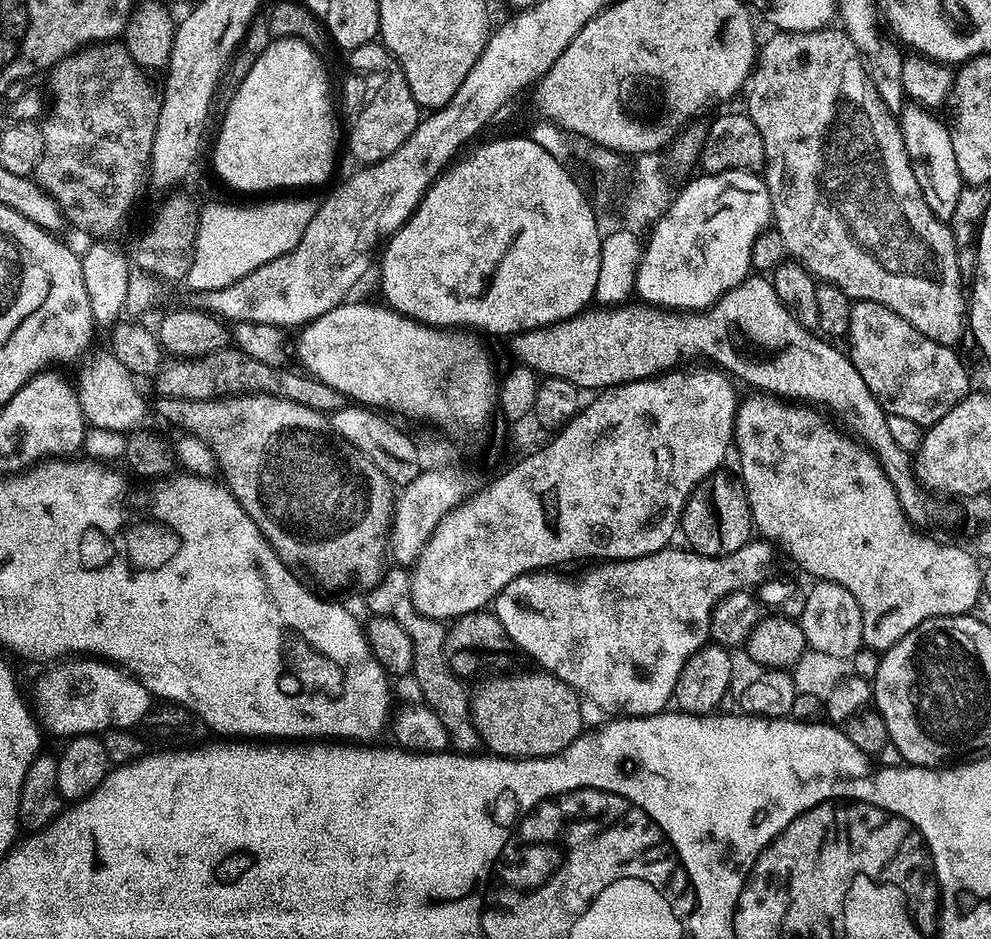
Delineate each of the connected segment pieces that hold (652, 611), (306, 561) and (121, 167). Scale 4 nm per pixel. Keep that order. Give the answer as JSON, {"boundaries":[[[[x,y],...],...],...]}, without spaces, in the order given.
{"boundaries":[[[[753,538],[738,550],[734,550],[725,556],[699,556],[698,553],[689,550],[687,547],[669,546],[658,550],[654,554],[646,554],[642,558],[633,560],[617,560],[615,562],[604,562],[593,572],[588,573],[580,582],[574,584],[570,580],[563,580],[560,576],[555,576],[555,571],[541,570],[538,572],[525,572],[523,576],[514,578],[495,598],[494,615],[498,622],[510,634],[510,638],[515,642],[517,649],[524,652],[532,660],[537,660],[539,667],[543,671],[552,673],[562,682],[566,682],[572,688],[578,690],[579,695],[585,701],[593,700],[598,707],[612,718],[627,718],[629,716],[652,716],[655,712],[665,711],[669,707],[670,701],[676,694],[676,683],[678,674],[682,674],[682,666],[686,666],[688,659],[709,643],[711,637],[712,612],[718,606],[720,600],[726,599],[728,595],[735,592],[755,589],[764,583],[769,575],[768,567],[772,564],[773,545],[764,538]]],[[[266,394],[195,400],[193,404],[172,404],[172,396],[168,396],[164,412],[168,412],[169,425],[180,426],[183,420],[188,420],[185,429],[196,424],[195,435],[211,438],[219,467],[228,474],[227,487],[242,510],[254,518],[258,530],[262,530],[285,566],[301,573],[309,572],[324,588],[370,590],[380,583],[386,571],[384,558],[389,551],[394,485],[366,454],[333,434],[325,413]]],[[[120,42],[96,44],[83,48],[75,52],[72,56],[67,56],[65,60],[58,61],[55,68],[51,69],[51,76],[52,88],[56,91],[56,106],[53,110],[51,107],[50,115],[42,124],[44,130],[44,153],[36,167],[34,179],[36,183],[42,185],[59,202],[65,217],[71,223],[73,220],[78,227],[85,228],[86,231],[93,232],[93,237],[100,238],[105,234],[110,234],[108,232],[112,231],[123,220],[124,215],[128,212],[128,207],[135,202],[136,195],[140,192],[140,183],[146,180],[146,173],[149,171],[152,162],[152,139],[154,138],[154,130],[156,129],[160,101],[157,95],[154,96],[151,90],[144,85],[145,71],[137,67],[134,58],[130,58],[130,54],[124,49],[123,43]]]]}

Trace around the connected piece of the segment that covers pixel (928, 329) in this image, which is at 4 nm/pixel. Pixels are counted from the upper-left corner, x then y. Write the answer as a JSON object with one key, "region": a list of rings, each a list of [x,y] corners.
{"region":[[[836,26],[819,28],[817,32],[776,30],[771,34],[773,36],[765,44],[763,41],[756,58],[756,67],[752,69],[752,75],[748,77],[746,114],[754,122],[754,126],[758,126],[758,134],[762,134],[764,143],[762,175],[770,194],[774,228],[780,231],[780,240],[784,243],[785,250],[789,252],[788,256],[805,268],[817,281],[838,286],[848,295],[849,300],[878,302],[894,310],[894,314],[906,318],[906,322],[910,322],[914,330],[922,330],[926,338],[939,344],[959,345],[960,338],[966,334],[966,288],[965,285],[964,288],[960,285],[962,273],[958,266],[952,229],[945,221],[936,217],[934,210],[930,210],[930,206],[926,206],[926,198],[922,198],[922,189],[918,187],[918,178],[914,178],[914,170],[910,166],[906,146],[902,142],[899,123],[882,102],[869,69],[862,59],[862,53],[856,49],[847,32]]]}

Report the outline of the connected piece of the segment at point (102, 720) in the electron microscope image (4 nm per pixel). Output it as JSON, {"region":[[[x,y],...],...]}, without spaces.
{"region":[[[68,658],[63,662],[53,663],[49,668],[52,669],[42,673],[40,681],[36,684],[36,704],[34,700],[34,706],[38,711],[39,723],[45,729],[48,727],[56,736],[71,738],[103,734],[112,728],[132,730],[137,727],[135,724],[143,725],[148,713],[153,711],[154,697],[147,686],[125,671],[123,667],[104,658]]]}

